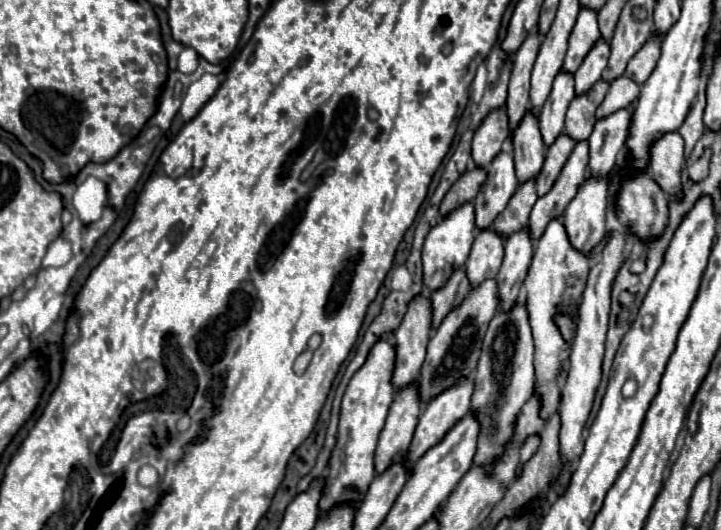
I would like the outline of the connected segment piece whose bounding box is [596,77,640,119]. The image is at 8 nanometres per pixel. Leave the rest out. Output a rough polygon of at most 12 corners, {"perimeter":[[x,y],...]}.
{"perimeter":[[628,77],[610,83],[596,111],[604,119],[632,107],[640,87]]}

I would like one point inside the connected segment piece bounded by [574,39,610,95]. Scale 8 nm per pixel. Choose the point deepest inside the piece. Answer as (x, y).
(591, 69)

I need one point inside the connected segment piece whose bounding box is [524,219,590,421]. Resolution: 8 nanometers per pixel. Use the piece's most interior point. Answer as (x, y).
(557, 277)

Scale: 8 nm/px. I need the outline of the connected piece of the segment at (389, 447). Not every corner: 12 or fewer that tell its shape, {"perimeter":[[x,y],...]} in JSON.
{"perimeter":[[418,387],[396,391],[376,447],[376,473],[406,459]]}

